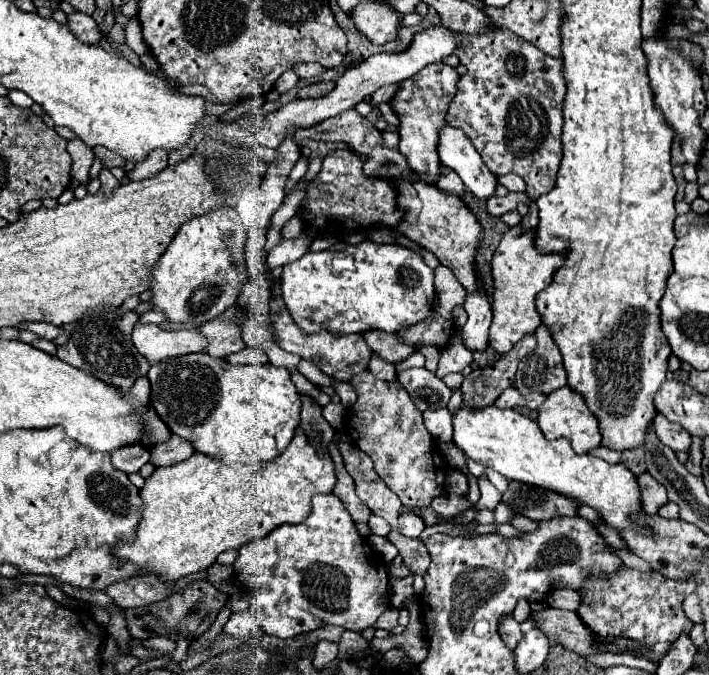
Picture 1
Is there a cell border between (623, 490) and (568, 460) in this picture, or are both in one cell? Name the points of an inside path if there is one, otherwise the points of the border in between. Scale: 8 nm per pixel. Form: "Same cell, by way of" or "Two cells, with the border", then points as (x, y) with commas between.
Same cell, by way of (609, 478), (591, 478)

